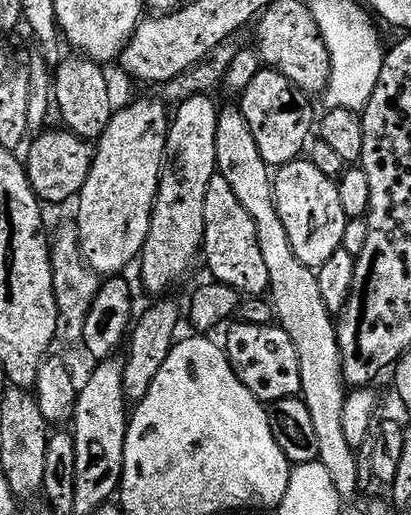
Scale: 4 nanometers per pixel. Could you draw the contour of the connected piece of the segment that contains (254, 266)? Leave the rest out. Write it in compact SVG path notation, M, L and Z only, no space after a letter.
M219 174L208 183L208 193L204 196L204 243L203 259L208 259L208 268L215 279L237 293L245 292L248 296L265 295L269 291L268 274L262 250L259 249L258 230L255 229L254 218L247 212L246 206L233 195L230 180Z

